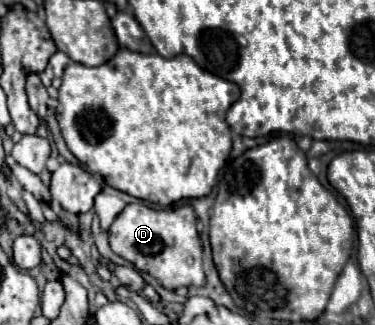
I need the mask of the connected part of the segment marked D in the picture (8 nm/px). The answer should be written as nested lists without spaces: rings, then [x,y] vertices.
[[[145,202],[127,204],[109,228],[109,246],[137,270],[159,280],[167,290],[181,286],[203,286],[205,274],[201,268],[201,242],[195,224],[197,216],[191,204],[159,210],[145,206]]]

